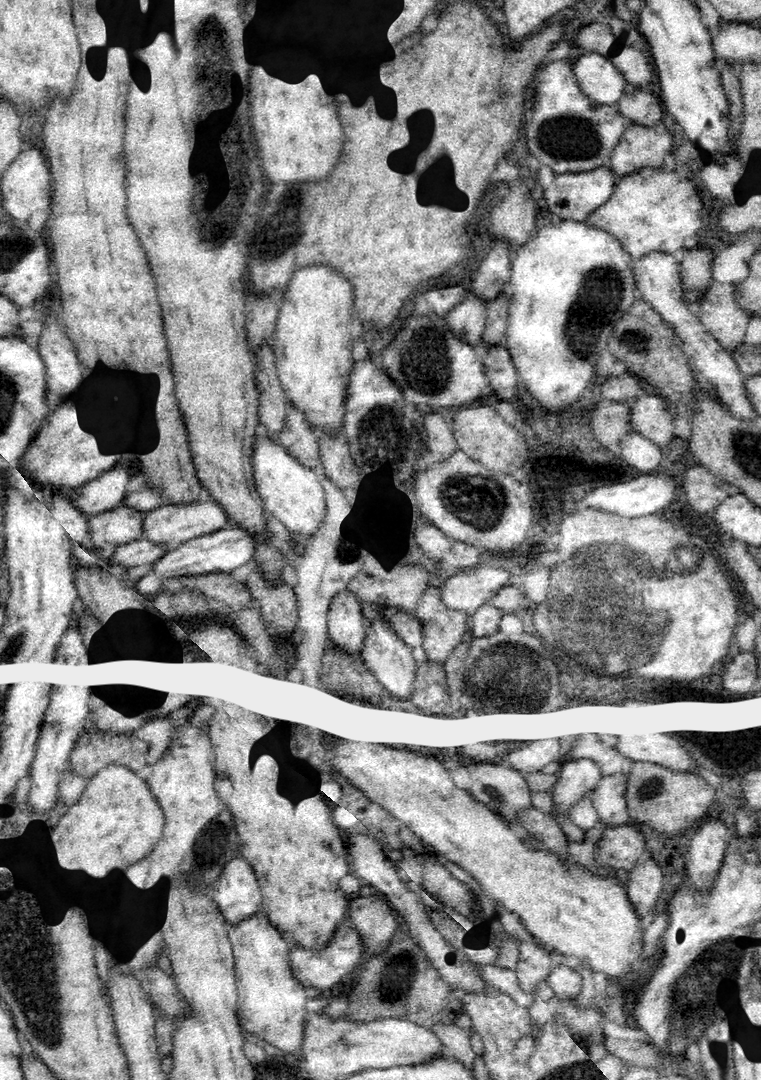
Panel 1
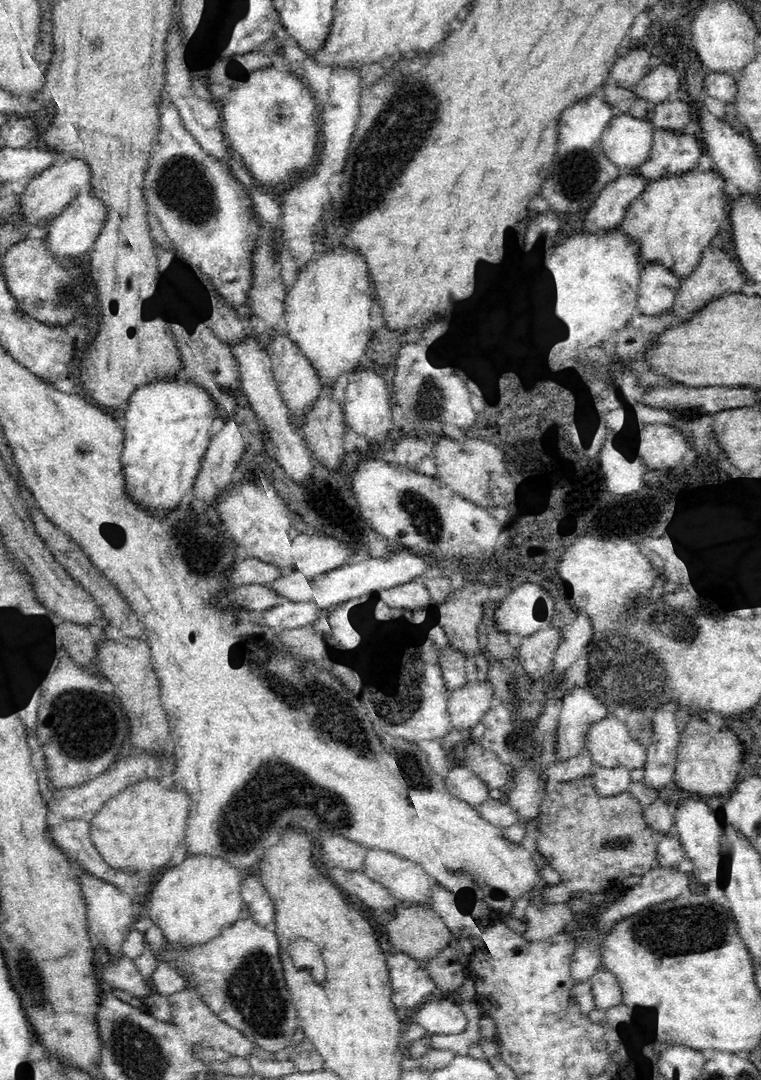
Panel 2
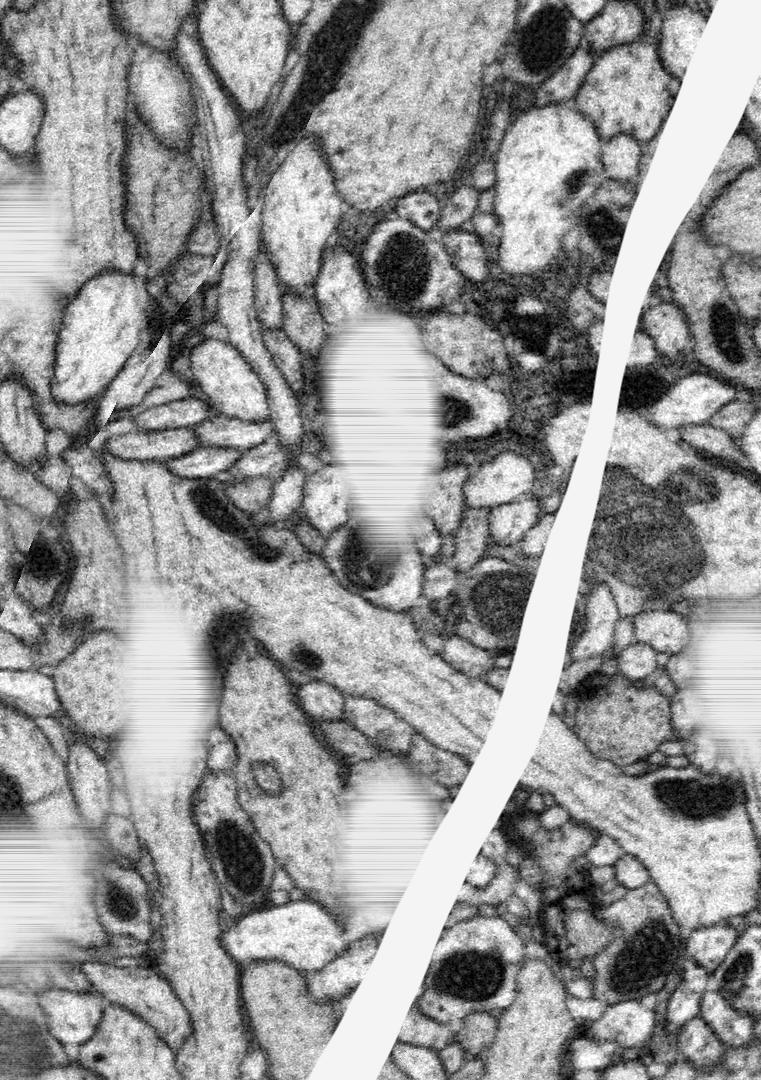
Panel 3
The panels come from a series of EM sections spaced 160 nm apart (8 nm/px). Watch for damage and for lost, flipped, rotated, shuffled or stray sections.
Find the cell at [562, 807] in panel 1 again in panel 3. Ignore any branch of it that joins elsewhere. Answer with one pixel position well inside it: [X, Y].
[638, 661]

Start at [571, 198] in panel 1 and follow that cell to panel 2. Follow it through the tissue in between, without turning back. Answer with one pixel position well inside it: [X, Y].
[606, 212]

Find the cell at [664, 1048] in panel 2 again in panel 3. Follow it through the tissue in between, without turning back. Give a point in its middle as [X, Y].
[708, 944]

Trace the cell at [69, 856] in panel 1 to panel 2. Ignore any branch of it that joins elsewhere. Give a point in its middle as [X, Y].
[139, 830]

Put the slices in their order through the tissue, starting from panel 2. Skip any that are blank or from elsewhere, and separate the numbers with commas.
2, 3, 1

